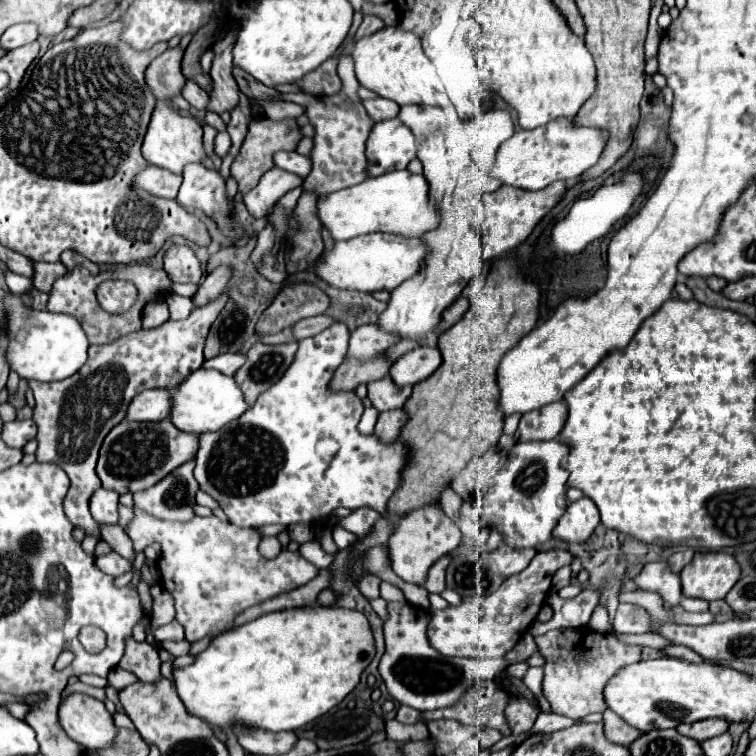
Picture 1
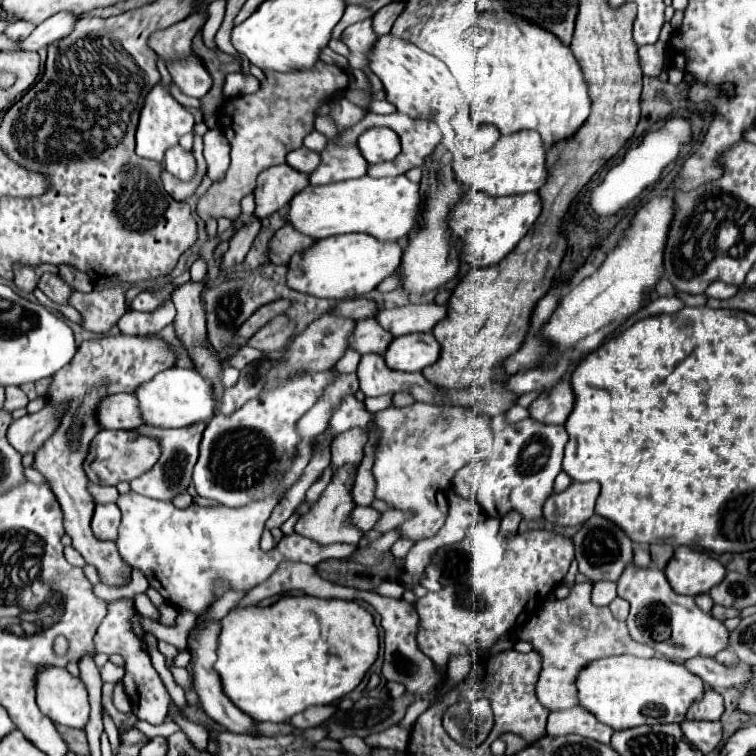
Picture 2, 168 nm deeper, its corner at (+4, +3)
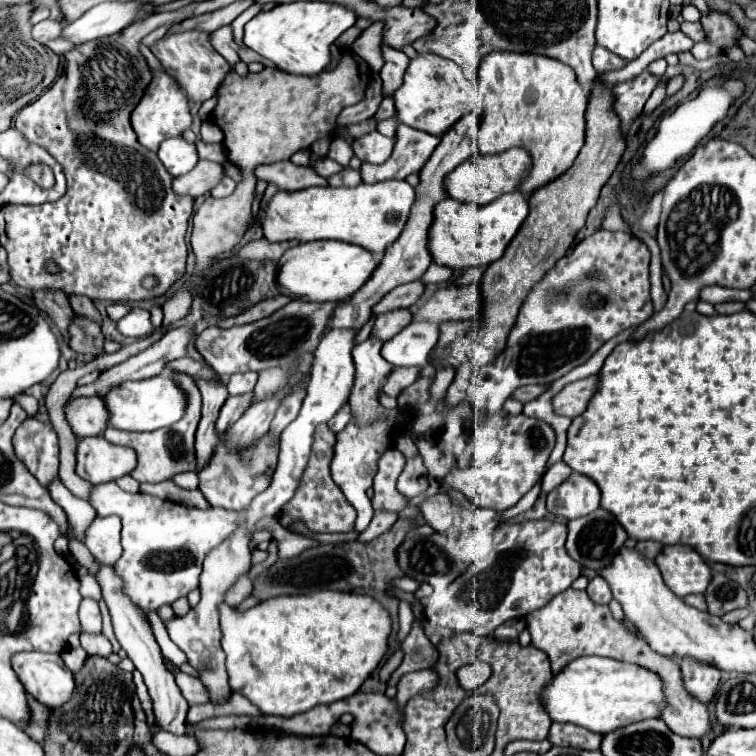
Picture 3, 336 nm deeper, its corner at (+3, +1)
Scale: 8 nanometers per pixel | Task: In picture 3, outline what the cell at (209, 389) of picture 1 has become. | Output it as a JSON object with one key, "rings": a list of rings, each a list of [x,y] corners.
{"rings":[[[157,375],[143,381],[127,381],[119,387],[113,387],[107,397],[103,397],[105,403],[109,403],[109,411],[113,411],[113,427],[125,429],[125,431],[155,431],[161,427],[169,427],[177,423],[187,409],[187,393],[177,385],[173,377]]]}

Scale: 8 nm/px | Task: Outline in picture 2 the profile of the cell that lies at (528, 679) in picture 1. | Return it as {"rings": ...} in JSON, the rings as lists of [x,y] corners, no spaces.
{"rings":[[[572,707],[562,711],[552,711],[548,717],[546,733],[552,737],[576,733],[576,735],[594,739],[598,743],[610,743],[610,737],[614,731],[608,725],[602,725],[600,721],[596,721],[596,717],[592,713],[586,713],[582,707]]]}

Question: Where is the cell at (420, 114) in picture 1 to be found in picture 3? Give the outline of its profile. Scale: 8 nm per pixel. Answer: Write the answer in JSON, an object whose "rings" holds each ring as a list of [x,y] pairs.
{"rings":[[[399,125],[395,133],[393,155],[379,167],[363,163],[361,177],[365,183],[377,183],[387,179],[405,179],[411,173],[419,173],[437,143],[439,139],[431,133],[413,129],[409,125]]]}

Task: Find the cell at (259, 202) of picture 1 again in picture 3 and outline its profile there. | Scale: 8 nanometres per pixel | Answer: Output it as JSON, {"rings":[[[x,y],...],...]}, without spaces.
{"rings":[[[291,161],[261,165],[255,171],[257,179],[263,179],[265,183],[275,183],[279,191],[301,191],[313,185],[327,185],[327,179],[317,175],[309,167],[299,167]]]}

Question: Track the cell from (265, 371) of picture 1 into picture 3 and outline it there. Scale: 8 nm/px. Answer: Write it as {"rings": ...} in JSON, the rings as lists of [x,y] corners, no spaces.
{"rings":[[[253,391],[245,393],[245,395],[229,397],[225,401],[225,405],[221,407],[221,413],[219,413],[219,419],[217,419],[217,433],[225,431],[231,423],[235,423],[245,413],[245,409],[251,405],[251,401],[253,401]]]}

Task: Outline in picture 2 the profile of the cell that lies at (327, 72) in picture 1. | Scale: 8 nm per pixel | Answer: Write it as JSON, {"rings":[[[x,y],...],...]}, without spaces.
{"rings":[[[318,61],[308,71],[266,71],[260,89],[252,95],[228,99],[218,111],[220,131],[230,143],[230,169],[226,177],[214,183],[196,205],[196,215],[206,223],[208,219],[226,217],[234,221],[240,217],[240,201],[256,187],[256,177],[274,165],[282,165],[286,155],[298,147],[308,133],[314,131],[314,117],[320,105],[334,93],[348,89],[348,73],[338,65]]]}

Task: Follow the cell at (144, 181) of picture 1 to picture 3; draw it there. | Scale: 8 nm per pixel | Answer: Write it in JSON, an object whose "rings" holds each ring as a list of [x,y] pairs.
{"rings":[[[201,159],[195,165],[189,175],[173,179],[173,191],[177,195],[189,195],[189,197],[201,197],[209,193],[221,179],[223,175],[223,165],[213,161]]]}

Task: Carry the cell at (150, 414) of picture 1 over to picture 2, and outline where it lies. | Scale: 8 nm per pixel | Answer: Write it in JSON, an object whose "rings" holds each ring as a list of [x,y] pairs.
{"rings":[[[118,393],[112,397],[104,397],[100,401],[100,409],[96,409],[100,417],[100,429],[134,429],[142,425],[138,401],[132,393]]]}

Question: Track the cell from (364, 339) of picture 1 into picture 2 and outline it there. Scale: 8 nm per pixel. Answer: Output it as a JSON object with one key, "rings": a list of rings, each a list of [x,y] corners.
{"rings":[[[418,303],[418,305],[384,309],[376,315],[376,319],[394,337],[400,337],[400,335],[406,335],[406,333],[416,333],[416,331],[432,331],[434,325],[440,319],[444,319],[446,311],[448,311],[446,305]]]}

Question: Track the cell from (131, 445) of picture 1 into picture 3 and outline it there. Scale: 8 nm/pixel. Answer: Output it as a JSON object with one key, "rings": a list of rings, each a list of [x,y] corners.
{"rings":[[[103,435],[85,437],[77,445],[77,475],[93,485],[117,481],[137,467],[137,453],[131,447],[113,445]]]}

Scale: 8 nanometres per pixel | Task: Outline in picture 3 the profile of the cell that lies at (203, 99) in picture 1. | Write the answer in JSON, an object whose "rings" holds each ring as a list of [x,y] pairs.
{"rings":[[[185,31],[185,33],[177,33],[177,35],[167,35],[151,47],[153,55],[161,61],[165,71],[173,79],[177,79],[183,85],[187,97],[197,103],[203,103],[209,97],[213,97],[229,73],[227,61],[219,53],[213,51],[207,37],[209,37],[207,33],[187,33]]]}

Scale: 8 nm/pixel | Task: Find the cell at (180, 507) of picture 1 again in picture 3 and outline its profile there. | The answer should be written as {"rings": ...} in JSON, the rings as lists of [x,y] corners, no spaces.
{"rings":[[[175,375],[177,383],[189,391],[189,411],[185,411],[185,419],[179,423],[173,423],[169,429],[157,429],[153,433],[133,433],[133,431],[119,431],[115,427],[105,431],[105,439],[115,445],[127,445],[137,451],[137,469],[133,471],[133,479],[139,483],[161,483],[171,481],[177,473],[185,471],[197,471],[197,457],[195,457],[195,433],[201,419],[201,395],[197,393],[197,387],[193,387],[193,381],[189,375]]]}

